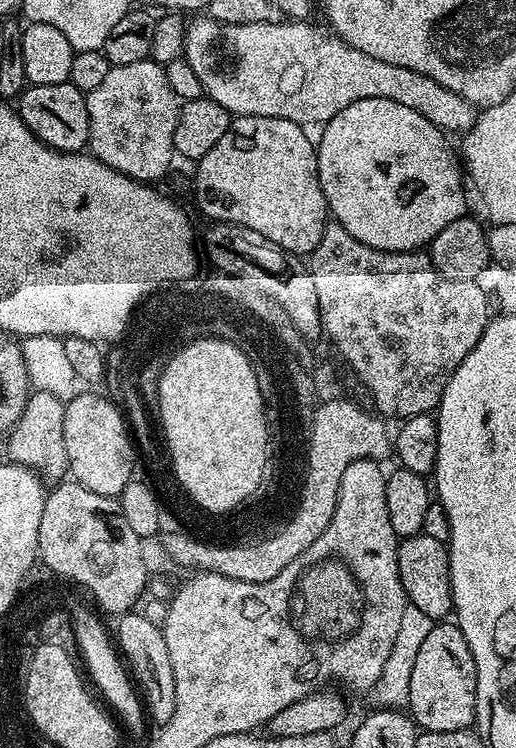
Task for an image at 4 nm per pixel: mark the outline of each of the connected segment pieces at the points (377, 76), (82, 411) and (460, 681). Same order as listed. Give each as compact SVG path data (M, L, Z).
M204 14L187 25L186 46L183 59L190 62L194 74L202 81L204 96L218 102L229 114L236 116L269 116L282 118L301 126L323 126L333 120L340 111L362 98L386 98L398 102L398 106L410 106L418 110L435 128L445 134L468 133L476 125L478 109L462 94L446 90L434 78L418 74L418 70L406 70L406 66L394 66L394 62L382 62L382 58L370 58L354 46L350 46L331 30L323 32L308 24L312 22L281 22L279 24L223 24Z
M81 391L80 395L75 396L73 400L67 401L64 409L64 441L66 442L70 476L75 483L86 486L86 490L94 490L94 494L116 498L134 478L135 472L132 471L136 468L138 452L132 449L132 440L128 437L130 428L126 423L125 413L115 404L116 409L107 395L104 395L105 397L95 396L92 392L95 391Z
M452 622L433 623L426 642L418 650L414 674L410 674L410 698L406 708L425 732L453 732L476 724L476 667L470 646Z

